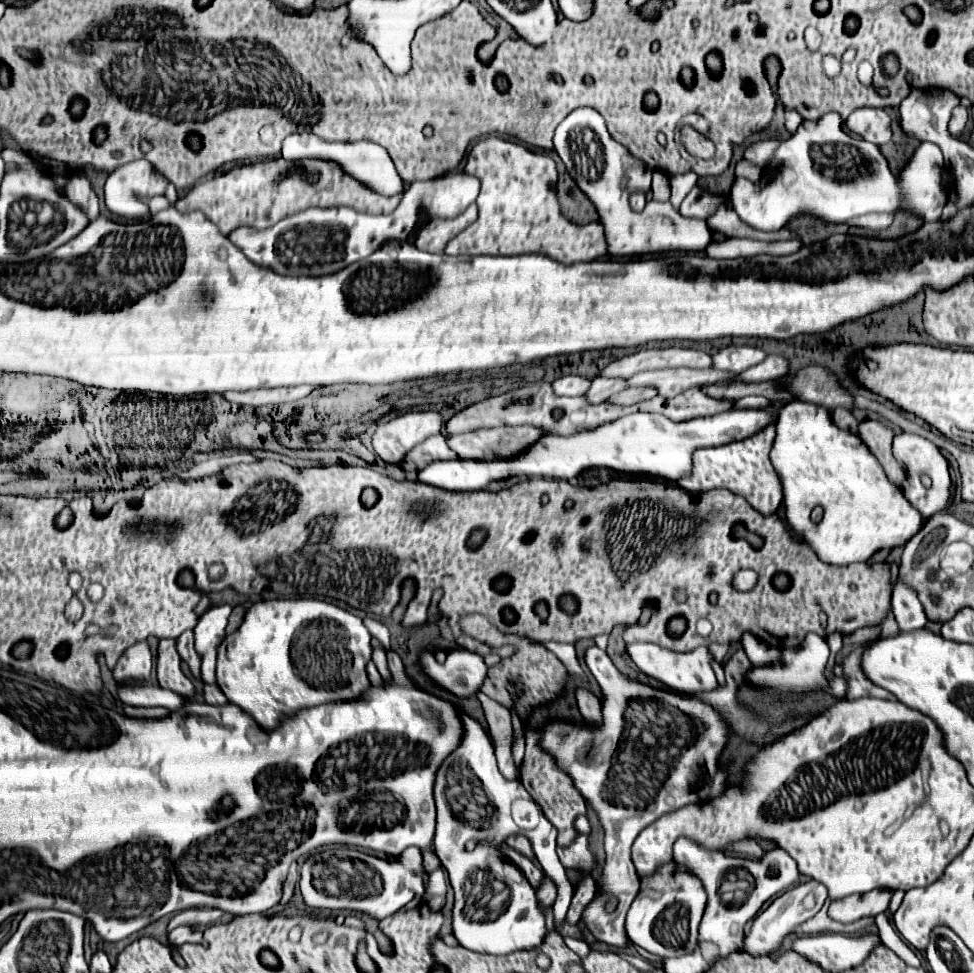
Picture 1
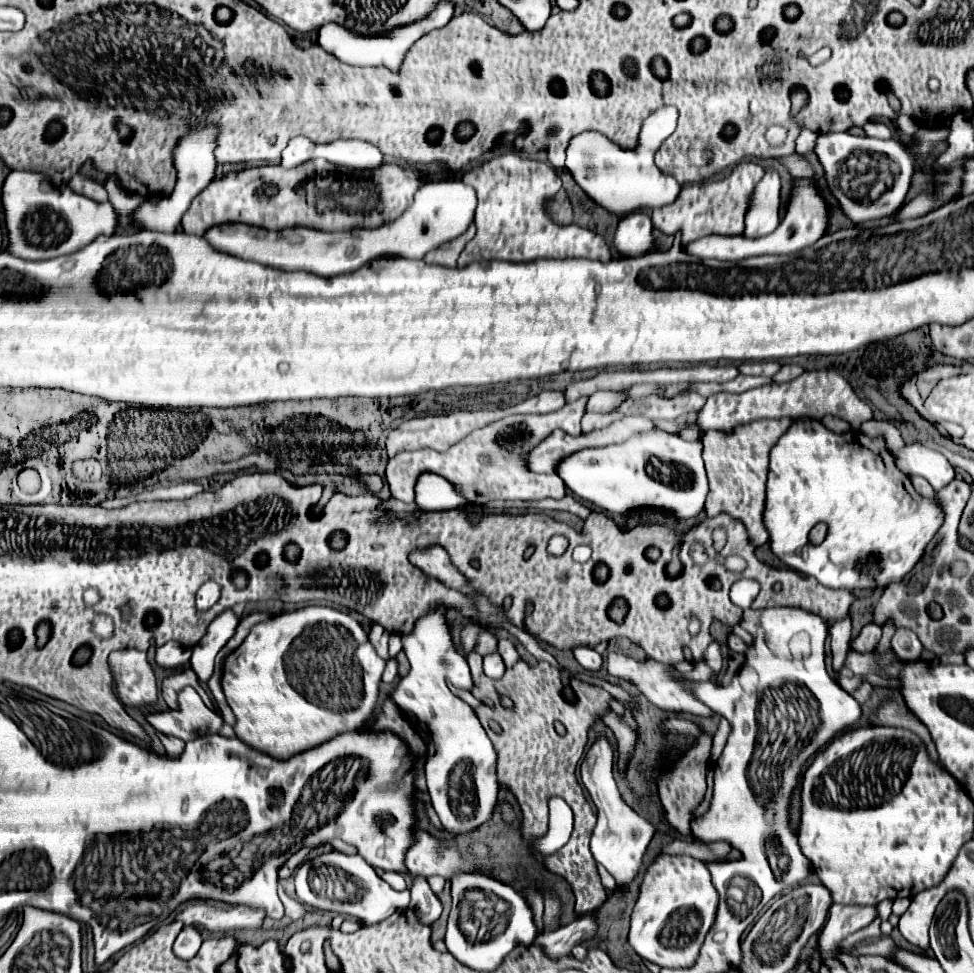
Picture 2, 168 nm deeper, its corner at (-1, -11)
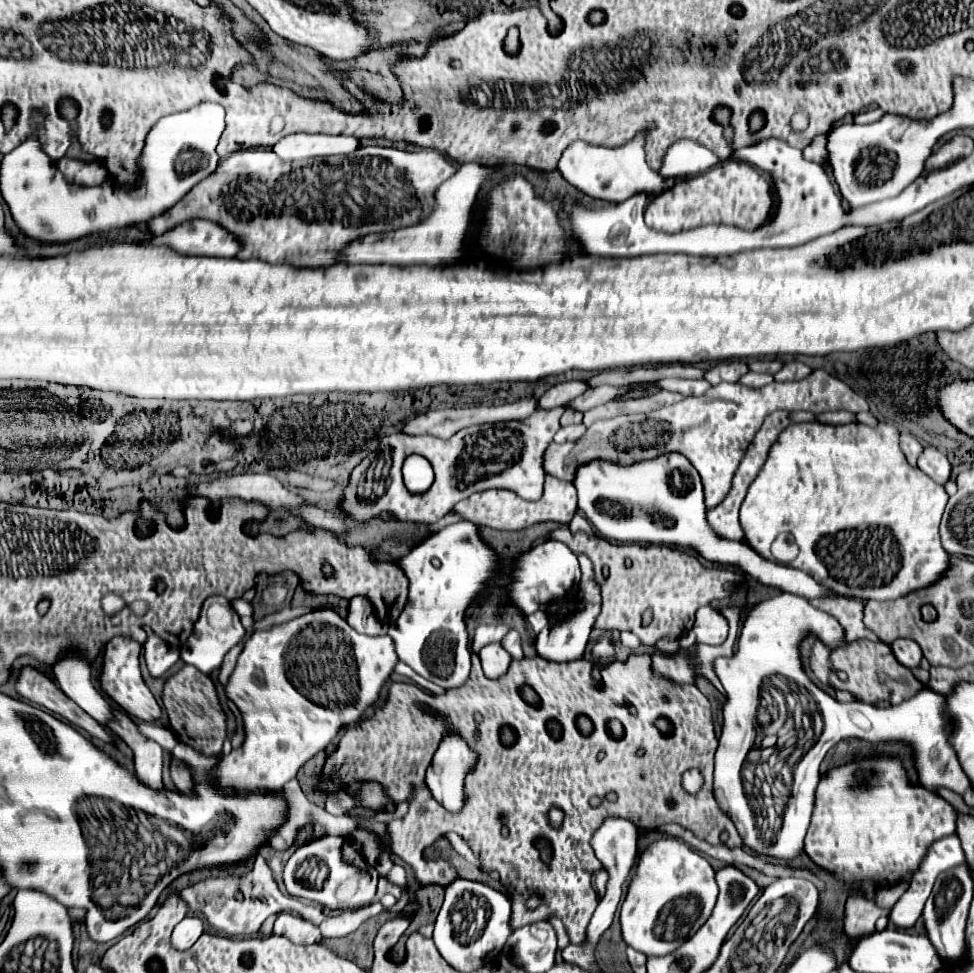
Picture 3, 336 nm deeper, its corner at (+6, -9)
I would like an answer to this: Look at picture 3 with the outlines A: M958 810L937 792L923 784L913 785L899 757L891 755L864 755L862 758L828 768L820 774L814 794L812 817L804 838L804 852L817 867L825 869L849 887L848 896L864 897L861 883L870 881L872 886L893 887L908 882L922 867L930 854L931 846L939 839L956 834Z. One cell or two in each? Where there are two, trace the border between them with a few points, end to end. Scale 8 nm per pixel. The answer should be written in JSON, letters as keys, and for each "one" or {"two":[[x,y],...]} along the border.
{"A":"one"}

